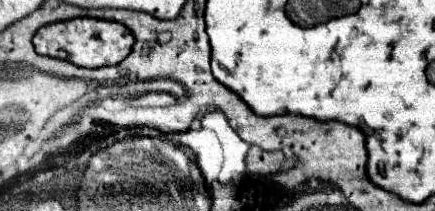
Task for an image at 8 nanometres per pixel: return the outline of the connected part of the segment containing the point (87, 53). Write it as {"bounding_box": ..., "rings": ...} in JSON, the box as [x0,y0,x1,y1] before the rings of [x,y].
{"bounding_box":[34,17,134,67],"rings":[[[78,17],[68,19],[52,25],[44,25],[34,35],[34,47],[38,55],[62,59],[68,63],[74,63],[78,67],[106,67],[106,65],[118,65],[124,61],[134,45],[132,31],[116,21],[104,21],[104,19],[90,19],[90,17]]]}

